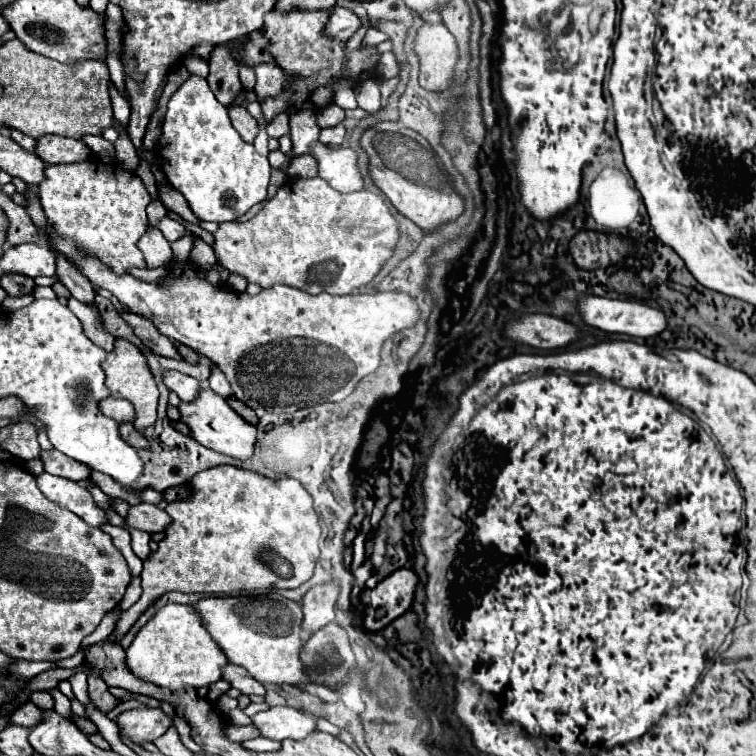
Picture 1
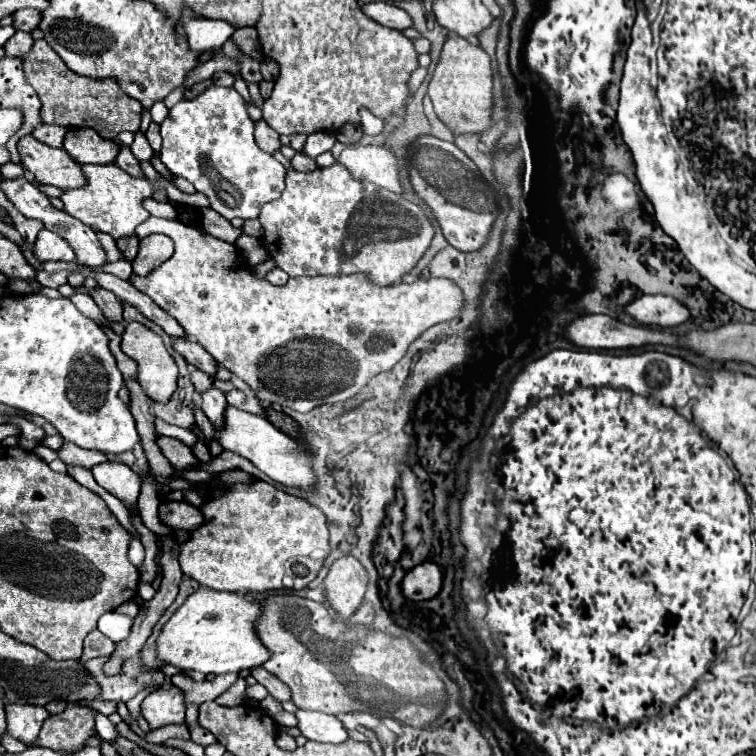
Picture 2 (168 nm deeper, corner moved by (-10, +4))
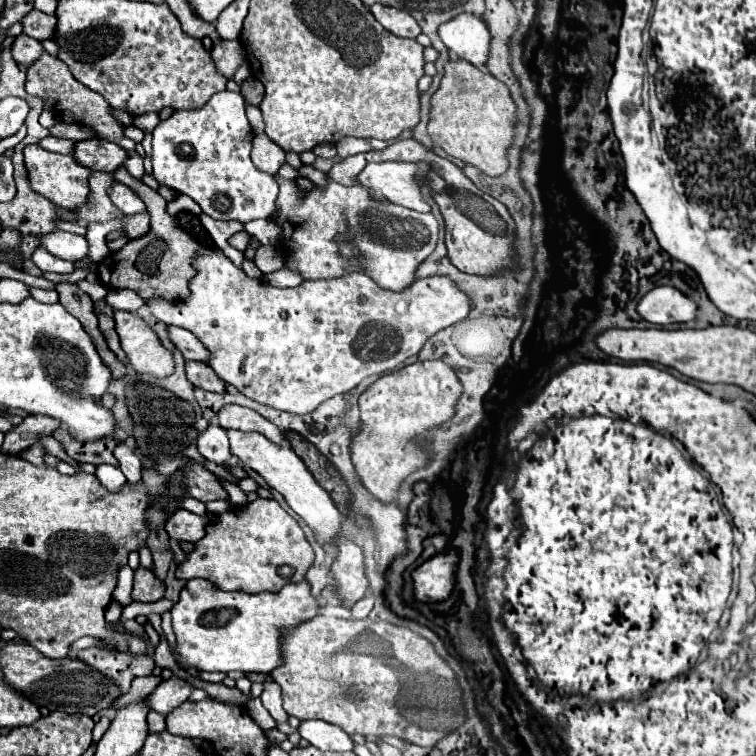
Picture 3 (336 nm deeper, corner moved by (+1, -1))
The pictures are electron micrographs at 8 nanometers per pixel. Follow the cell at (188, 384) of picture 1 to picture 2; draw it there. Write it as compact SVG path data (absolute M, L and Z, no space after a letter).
M209 388L201 392L201 410L211 420L211 424L223 422L223 406L227 406L225 394L217 388Z

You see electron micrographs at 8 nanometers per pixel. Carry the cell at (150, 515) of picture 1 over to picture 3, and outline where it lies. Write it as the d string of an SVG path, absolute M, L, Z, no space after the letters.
M178 509L168 521L166 521L166 533L176 541L188 541L196 543L206 535L206 519L202 515L196 515L186 509Z

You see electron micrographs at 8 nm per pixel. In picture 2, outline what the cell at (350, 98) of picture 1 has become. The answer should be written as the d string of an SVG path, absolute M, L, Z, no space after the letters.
M361 108L359 116L361 116L361 128L363 128L365 134L379 134L379 132L383 132L383 120L373 116L367 108Z

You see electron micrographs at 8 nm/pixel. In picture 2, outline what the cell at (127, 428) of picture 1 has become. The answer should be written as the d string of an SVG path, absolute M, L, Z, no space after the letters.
M157 436L157 446L161 448L163 456L171 462L173 468L189 468L191 464L197 464L197 458L193 456L191 448L185 446L181 440L177 438L169 438L169 436Z

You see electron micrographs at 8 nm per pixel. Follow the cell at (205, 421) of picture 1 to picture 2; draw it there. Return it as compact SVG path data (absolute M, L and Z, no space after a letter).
M227 406L225 414L223 414L223 426L215 428L215 436L225 450L231 450L231 452L251 460L261 472L265 472L271 480L275 480L283 486L295 486L295 488L309 490L315 484L311 464L309 464L307 456L301 452L301 448L297 446L297 442L293 438L289 438L287 434L283 434L281 430L277 430L263 416L255 416L255 414L239 410L239 408Z

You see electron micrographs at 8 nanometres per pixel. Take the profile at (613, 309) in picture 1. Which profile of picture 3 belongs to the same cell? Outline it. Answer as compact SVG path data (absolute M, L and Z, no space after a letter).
M670 285L652 289L638 303L638 313L652 325L688 323L696 317L696 311L696 303Z

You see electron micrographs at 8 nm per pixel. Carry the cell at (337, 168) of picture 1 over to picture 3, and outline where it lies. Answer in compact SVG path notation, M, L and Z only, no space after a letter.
M380 161L368 163L358 175L358 183L382 195L394 205L402 205L420 213L430 213L430 205L420 193L422 175L416 163L402 161Z

